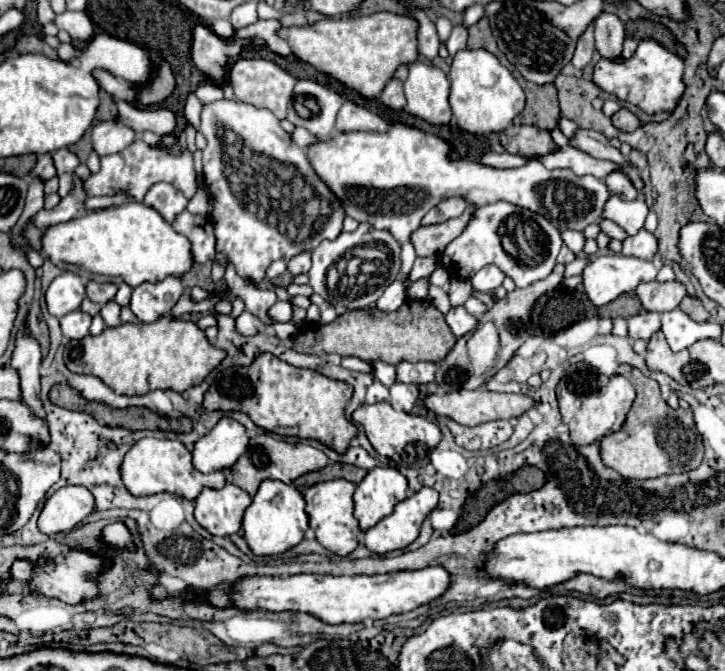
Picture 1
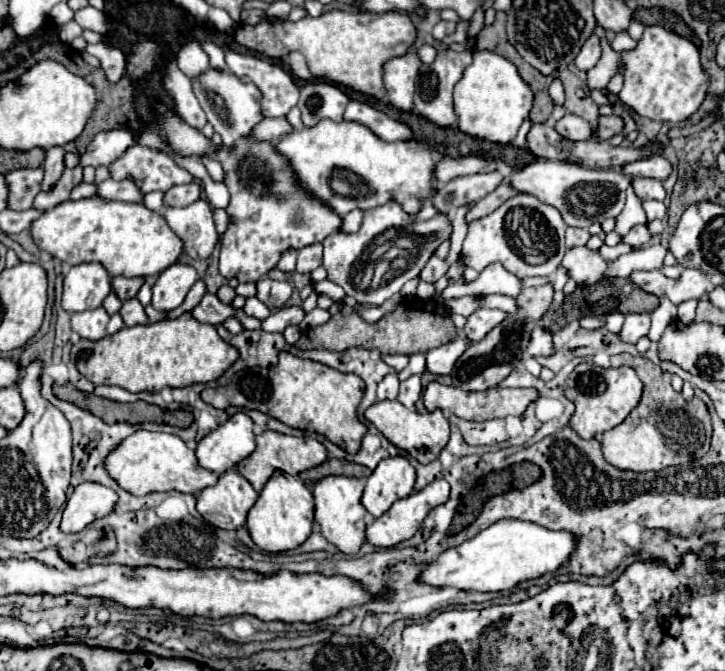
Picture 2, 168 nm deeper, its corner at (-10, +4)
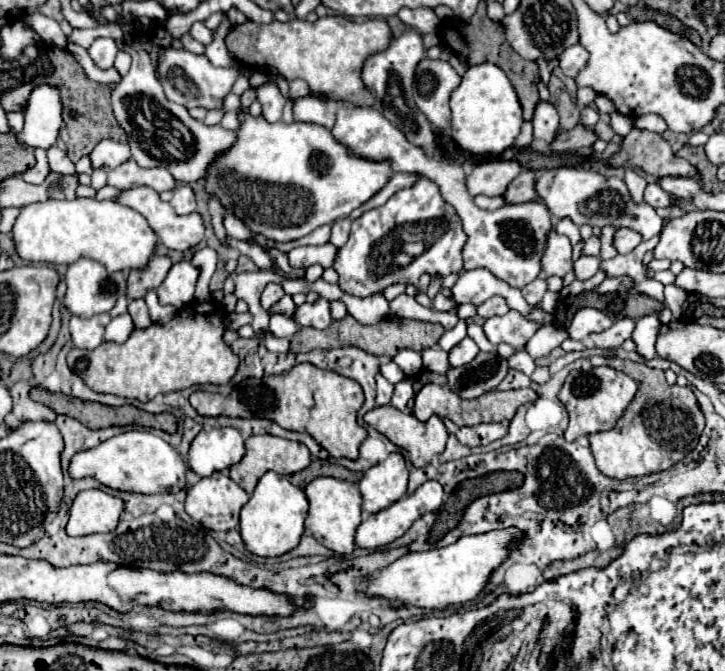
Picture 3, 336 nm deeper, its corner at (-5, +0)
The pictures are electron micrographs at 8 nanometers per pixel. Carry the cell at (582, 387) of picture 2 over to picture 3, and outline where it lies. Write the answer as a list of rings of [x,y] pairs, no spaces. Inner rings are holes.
[[[609,366],[593,368],[589,372],[583,372],[583,370],[569,372],[569,376],[559,392],[559,400],[565,404],[569,418],[571,418],[569,428],[565,430],[565,440],[573,442],[579,436],[611,430],[615,426],[615,422],[623,416],[623,412],[629,406],[629,402],[633,400],[635,392],[637,392],[637,382],[631,376],[617,372]]]

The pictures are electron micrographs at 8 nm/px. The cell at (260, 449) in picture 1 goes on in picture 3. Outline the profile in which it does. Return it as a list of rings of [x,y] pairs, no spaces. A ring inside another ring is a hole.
[[[271,434],[254,435],[245,442],[245,456],[239,464],[231,466],[231,478],[247,492],[247,494],[253,494],[257,482],[261,480],[261,476],[269,470],[277,472],[277,474],[285,474],[285,476],[291,476],[299,470],[305,470],[309,464],[311,464],[311,452],[305,444],[288,440],[285,438],[277,438]]]

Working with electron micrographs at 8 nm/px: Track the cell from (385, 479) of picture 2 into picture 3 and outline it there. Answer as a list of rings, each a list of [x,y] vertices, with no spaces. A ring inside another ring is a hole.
[[[399,452],[389,454],[387,460],[369,468],[359,482],[363,504],[367,514],[377,514],[395,504],[407,492],[407,468]]]

